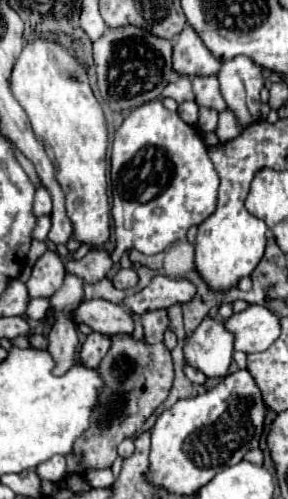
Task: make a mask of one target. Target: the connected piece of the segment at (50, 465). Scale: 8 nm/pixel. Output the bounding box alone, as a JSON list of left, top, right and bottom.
[34,456,66,482]

